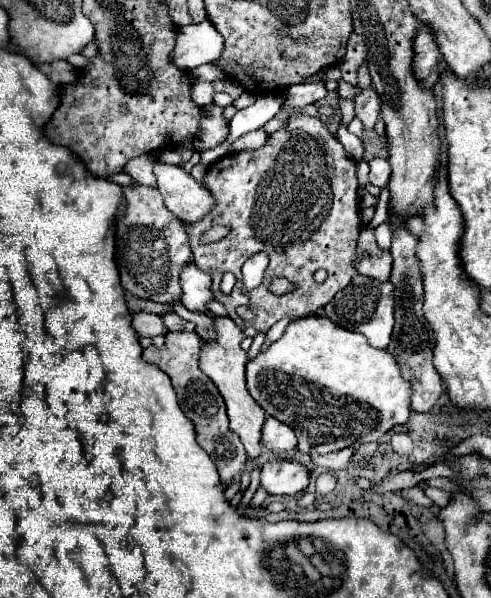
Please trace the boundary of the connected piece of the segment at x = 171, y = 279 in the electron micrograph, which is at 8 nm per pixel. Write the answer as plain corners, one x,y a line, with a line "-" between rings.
144,185
124,187
124,195
128,201
128,211
122,219
118,219
116,229
116,265
120,271
122,287
146,301
168,305
180,303
180,267
184,267
184,263
192,263
192,247
184,223
164,207
164,201
156,189
148,189

